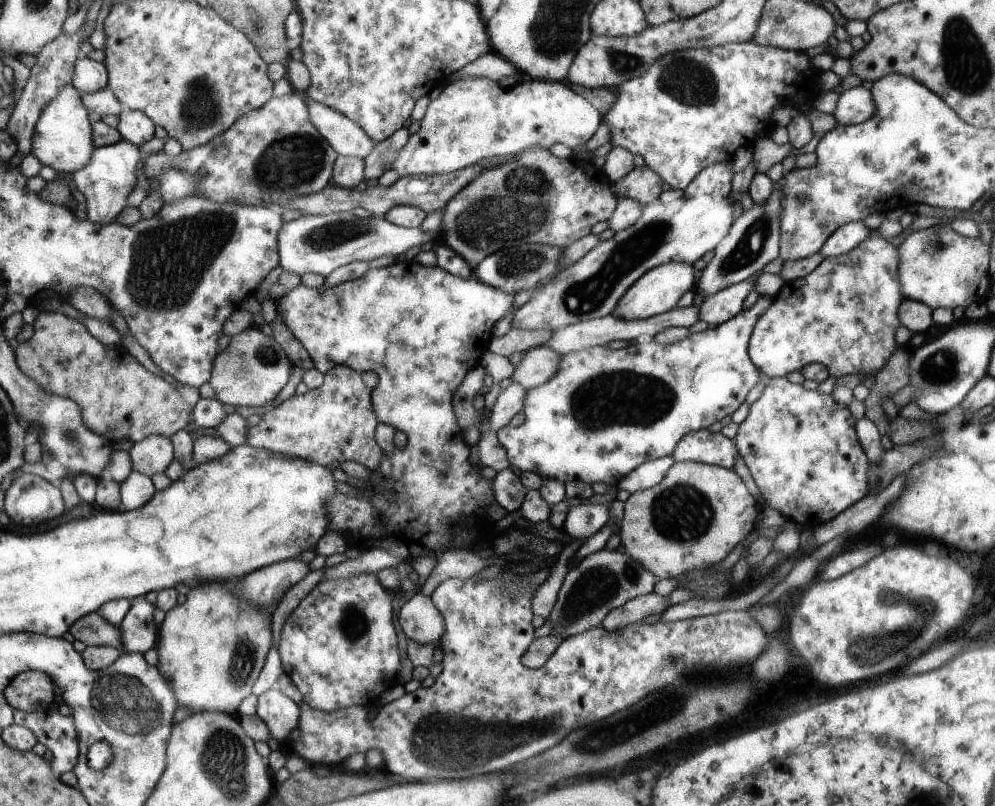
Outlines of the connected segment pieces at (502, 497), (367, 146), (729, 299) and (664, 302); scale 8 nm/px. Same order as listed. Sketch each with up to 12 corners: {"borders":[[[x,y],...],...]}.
{"borders":[[[509,468],[492,478],[494,500],[507,512],[520,508],[526,488]],[[307,98],[314,125],[339,155],[365,159],[377,144],[352,118]],[[753,273],[703,299],[698,320],[715,326],[742,310]],[[689,263],[649,269],[609,314],[645,320],[694,290]]]}

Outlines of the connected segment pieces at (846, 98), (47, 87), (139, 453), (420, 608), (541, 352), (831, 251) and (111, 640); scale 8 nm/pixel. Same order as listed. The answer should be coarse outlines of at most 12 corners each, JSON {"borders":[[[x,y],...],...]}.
{"borders":[[[858,82],[839,93],[837,125],[857,125],[874,111],[871,91]],[[83,32],[41,49],[6,129],[24,157],[46,106],[74,82]],[[171,438],[128,445],[135,471],[153,476],[176,459]],[[427,590],[402,606],[407,638],[441,642],[444,614]],[[546,344],[530,348],[511,382],[526,390],[555,374],[561,355]],[[862,220],[845,223],[821,245],[823,259],[845,254],[869,236]],[[98,612],[80,618],[72,636],[88,646],[125,651],[122,628]]]}

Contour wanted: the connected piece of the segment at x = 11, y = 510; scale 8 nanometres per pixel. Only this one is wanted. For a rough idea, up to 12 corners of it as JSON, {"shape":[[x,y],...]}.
{"shape":[[23,473],[6,490],[14,524],[39,526],[63,516],[60,488]]}

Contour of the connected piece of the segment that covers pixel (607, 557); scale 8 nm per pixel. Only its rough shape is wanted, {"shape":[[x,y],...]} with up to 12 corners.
{"shape":[[605,548],[571,564],[545,620],[584,633],[657,579]]}

